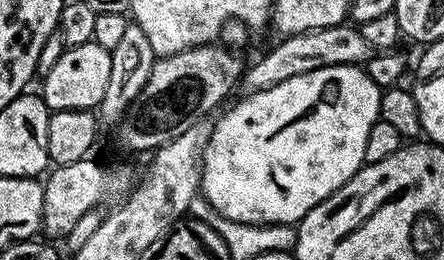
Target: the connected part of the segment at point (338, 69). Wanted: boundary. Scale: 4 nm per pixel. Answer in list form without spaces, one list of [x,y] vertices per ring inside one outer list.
[[[335,65],[322,67],[318,71],[306,71],[306,75],[294,75],[294,79],[286,79],[286,83],[278,83],[269,89],[244,95],[244,98],[233,109],[225,108],[224,118],[212,125],[212,133],[204,149],[202,196],[226,219],[234,219],[238,223],[251,225],[298,223],[314,206],[322,203],[330,194],[346,184],[364,165],[366,139],[370,135],[370,127],[374,127],[374,123],[380,120],[381,92],[380,86],[374,83],[374,79],[370,79],[367,68],[358,65]]]

